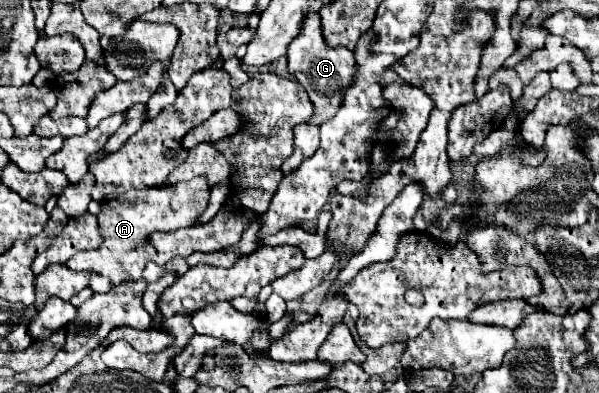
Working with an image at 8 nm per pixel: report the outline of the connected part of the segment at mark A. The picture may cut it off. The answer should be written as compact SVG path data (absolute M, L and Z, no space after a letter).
M197 176L189 182L179 182L173 186L159 186L159 188L145 188L145 190L129 190L121 198L113 202L103 202L99 212L99 230L103 236L103 244L91 252L79 252L69 258L67 266L75 270L91 270L91 288L93 292L109 292L113 286L119 286L127 280L145 280L147 290L143 292L143 306L151 314L163 322L163 314L157 308L157 302L167 286L171 286L189 264L183 256L173 258L171 262L159 266L153 258L157 258L157 250L149 244L149 236L157 230L179 230L193 226L199 216L205 212L209 204L211 188L205 176Z

